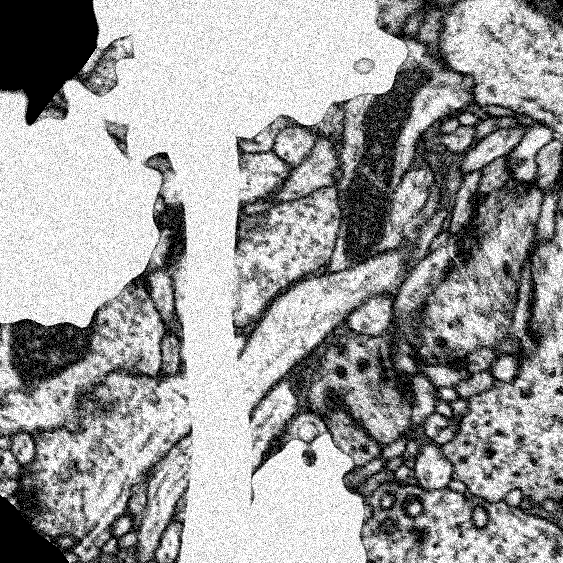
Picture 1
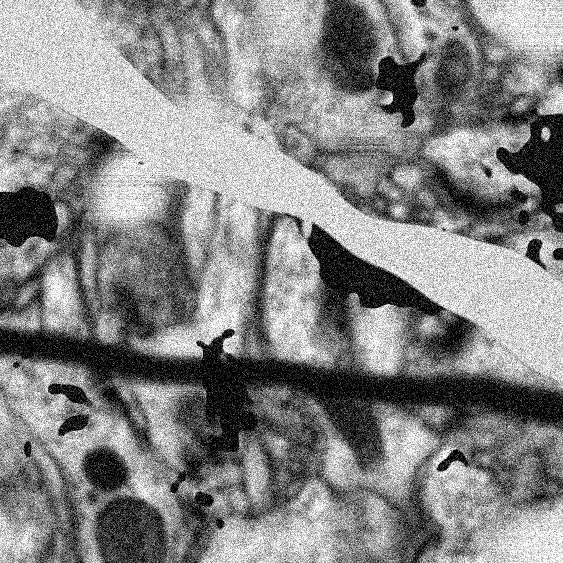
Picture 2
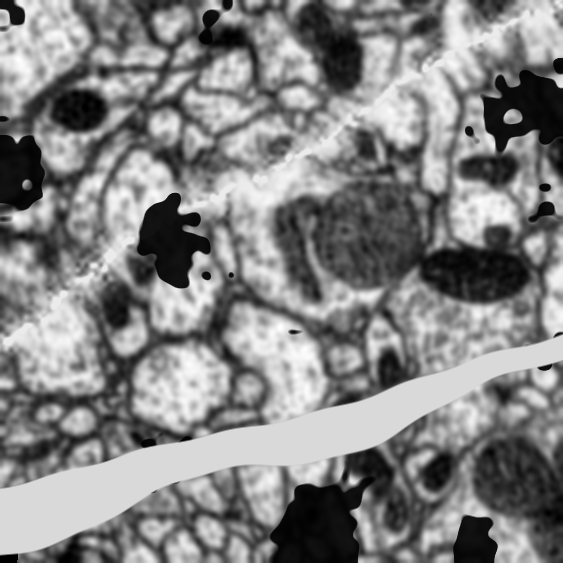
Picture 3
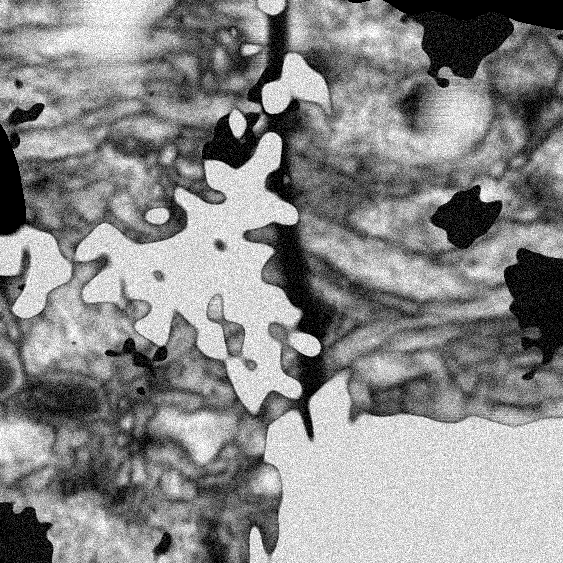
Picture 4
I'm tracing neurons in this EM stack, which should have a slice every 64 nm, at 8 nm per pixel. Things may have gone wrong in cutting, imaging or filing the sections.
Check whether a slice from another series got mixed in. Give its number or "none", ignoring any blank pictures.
3

